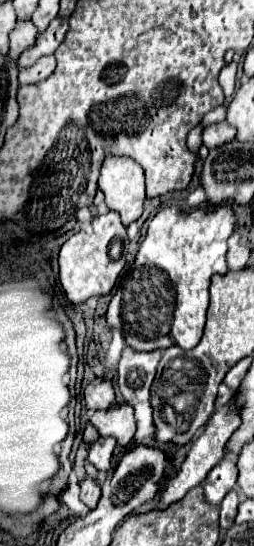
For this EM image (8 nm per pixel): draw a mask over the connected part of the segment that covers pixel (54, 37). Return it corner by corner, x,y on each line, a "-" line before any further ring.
56,17
44,31
38,33
34,47
30,47
30,51
26,49
26,53
20,55
20,59
18,59
20,69
32,65
32,63
34,63
36,59
40,59
42,55
54,53
54,51
58,49
58,45
64,41
66,29
68,29
68,21
62,19
62,17

